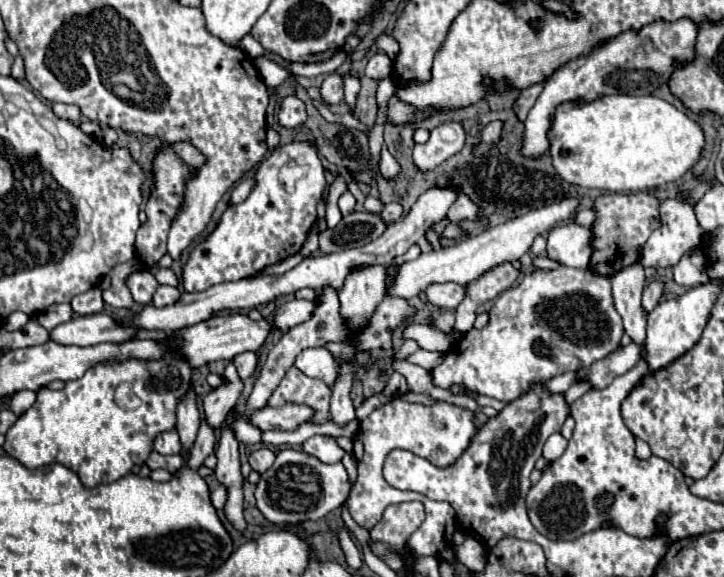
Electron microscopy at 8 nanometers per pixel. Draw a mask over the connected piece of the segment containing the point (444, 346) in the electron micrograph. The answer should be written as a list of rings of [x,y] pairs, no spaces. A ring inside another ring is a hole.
[[[407,322],[403,328],[403,340],[415,340],[419,348],[431,350],[431,352],[441,352],[445,354],[453,346],[453,332],[441,332],[435,330],[429,324],[417,324],[417,322]]]

